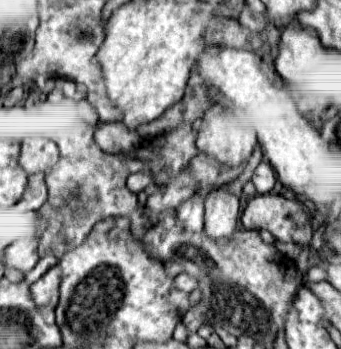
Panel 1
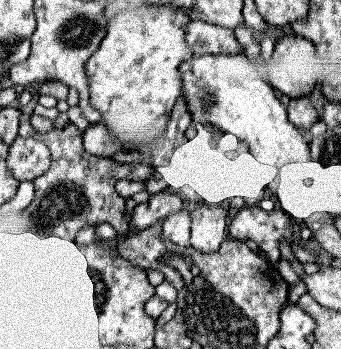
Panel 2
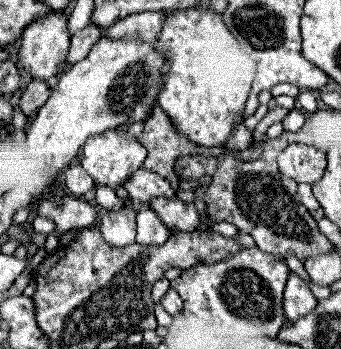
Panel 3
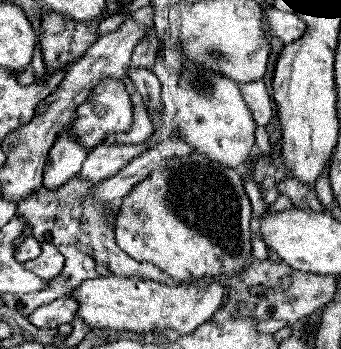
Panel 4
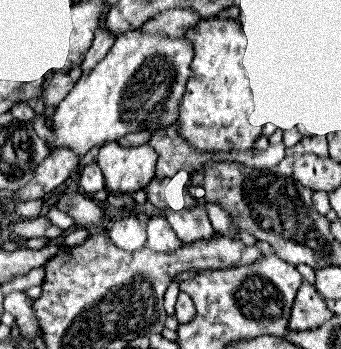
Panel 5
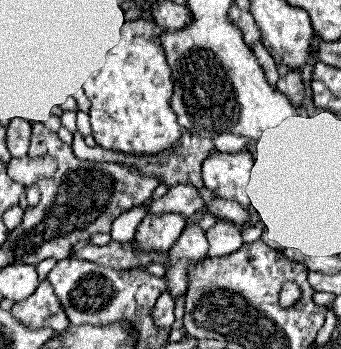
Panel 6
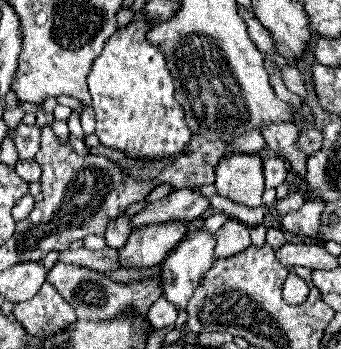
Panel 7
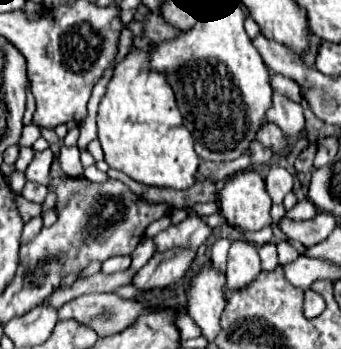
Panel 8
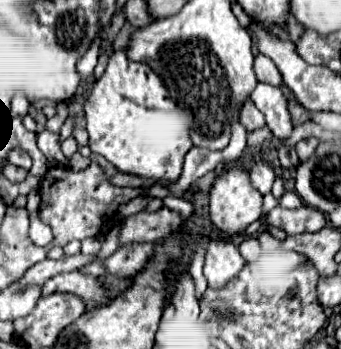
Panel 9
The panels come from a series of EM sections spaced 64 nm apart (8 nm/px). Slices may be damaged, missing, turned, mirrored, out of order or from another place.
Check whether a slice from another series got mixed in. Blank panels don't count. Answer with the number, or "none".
4

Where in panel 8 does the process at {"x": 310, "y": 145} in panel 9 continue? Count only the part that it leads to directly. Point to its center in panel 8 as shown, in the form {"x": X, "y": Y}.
{"x": 328, "y": 149}

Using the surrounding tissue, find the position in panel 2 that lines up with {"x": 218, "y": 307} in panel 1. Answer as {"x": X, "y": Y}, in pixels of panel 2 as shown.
{"x": 201, "y": 316}

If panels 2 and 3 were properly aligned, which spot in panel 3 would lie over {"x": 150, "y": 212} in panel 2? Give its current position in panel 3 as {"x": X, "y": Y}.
{"x": 177, "y": 206}

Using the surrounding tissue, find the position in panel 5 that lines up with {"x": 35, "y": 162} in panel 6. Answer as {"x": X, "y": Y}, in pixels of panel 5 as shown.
{"x": 319, "y": 168}

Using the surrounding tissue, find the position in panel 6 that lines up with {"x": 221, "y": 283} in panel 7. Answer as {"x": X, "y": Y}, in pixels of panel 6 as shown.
{"x": 216, "y": 290}

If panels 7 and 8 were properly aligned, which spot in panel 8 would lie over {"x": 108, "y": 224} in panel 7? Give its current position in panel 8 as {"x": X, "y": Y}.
{"x": 136, "y": 240}

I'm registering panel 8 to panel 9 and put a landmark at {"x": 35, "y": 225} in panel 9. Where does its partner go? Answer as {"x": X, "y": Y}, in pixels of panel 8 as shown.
{"x": 51, "y": 247}

